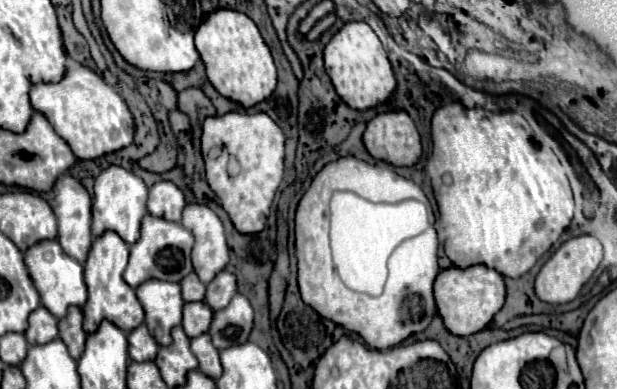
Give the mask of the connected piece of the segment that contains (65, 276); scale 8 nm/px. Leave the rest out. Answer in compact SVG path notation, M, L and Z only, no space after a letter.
M42 240L34 246L30 246L24 254L24 262L28 266L28 272L34 280L34 286L40 292L42 306L48 308L58 320L68 314L70 306L82 308L84 302L88 300L88 288L84 282L84 268L80 262L70 258L56 240Z

